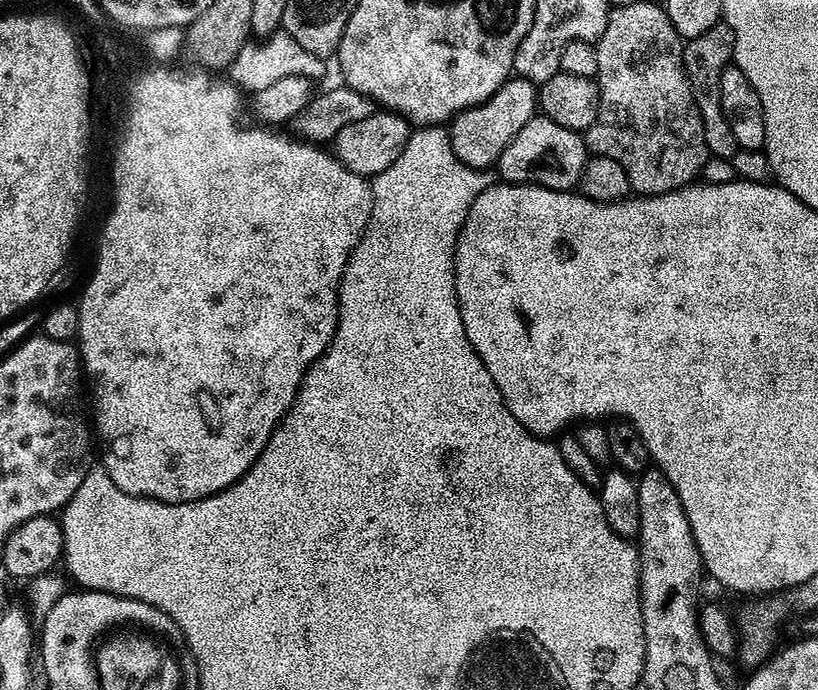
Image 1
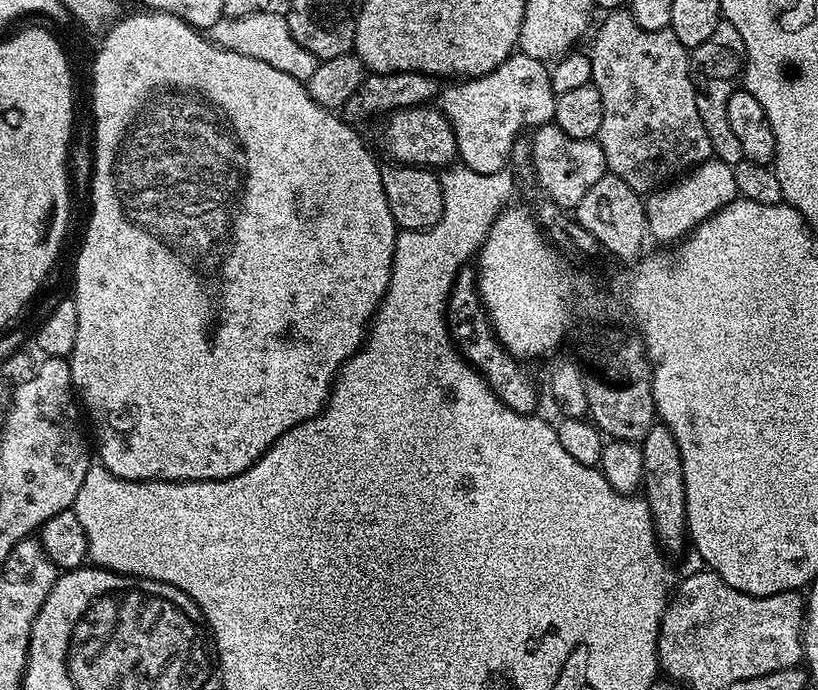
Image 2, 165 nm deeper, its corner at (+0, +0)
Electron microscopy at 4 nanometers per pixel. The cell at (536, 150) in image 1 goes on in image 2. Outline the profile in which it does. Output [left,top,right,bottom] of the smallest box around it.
[530,122,608,210]

